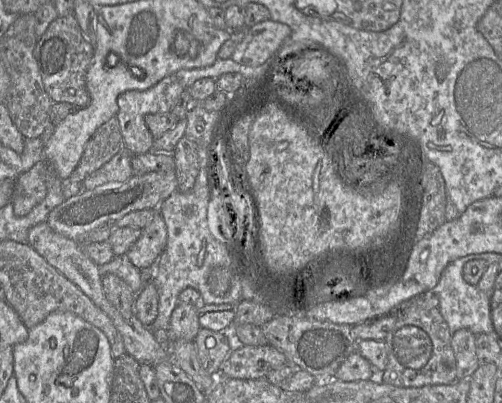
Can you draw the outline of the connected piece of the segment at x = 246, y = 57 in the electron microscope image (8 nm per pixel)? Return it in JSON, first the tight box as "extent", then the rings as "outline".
{"extent":[231,19,291,66],"outline":[[[271,19],[259,22],[248,29],[231,59],[245,66],[262,65],[277,53],[290,34],[291,29],[284,23]]]}

